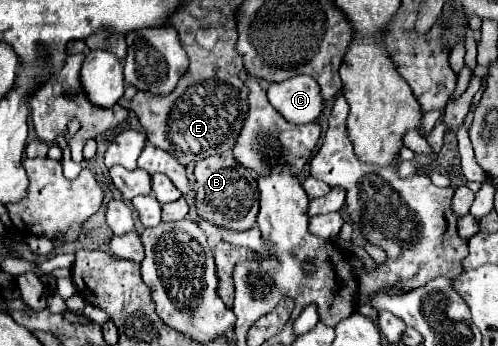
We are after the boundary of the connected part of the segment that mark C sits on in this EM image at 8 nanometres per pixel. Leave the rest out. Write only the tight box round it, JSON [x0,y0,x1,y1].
[267,76,323,124]

